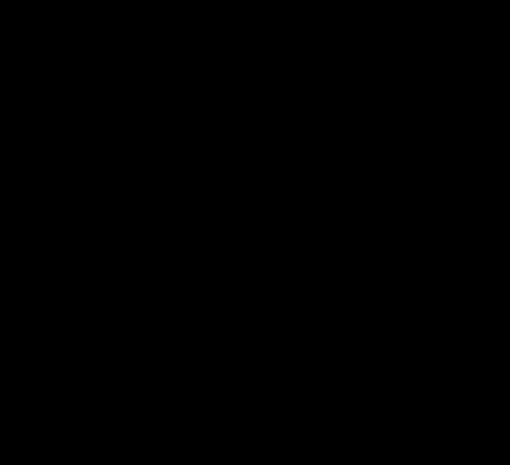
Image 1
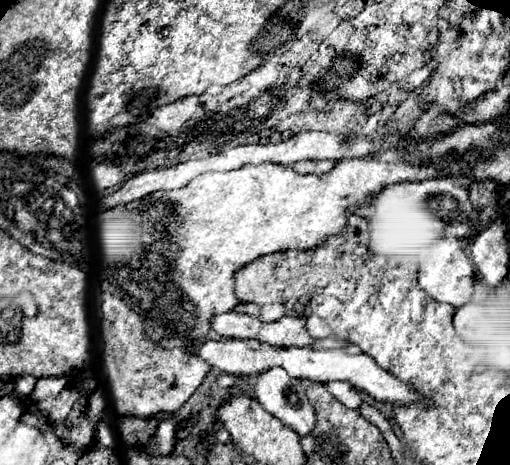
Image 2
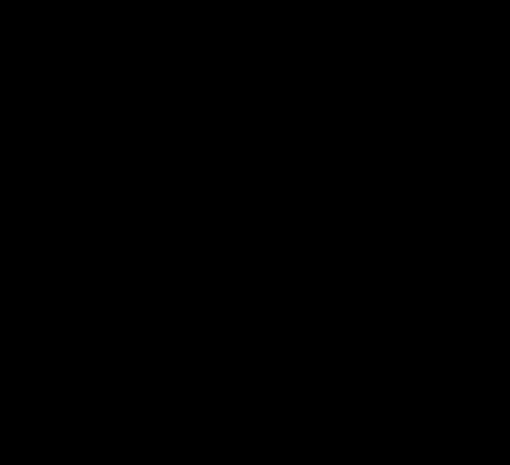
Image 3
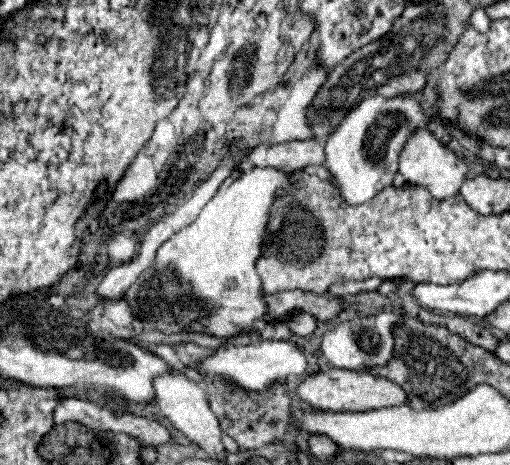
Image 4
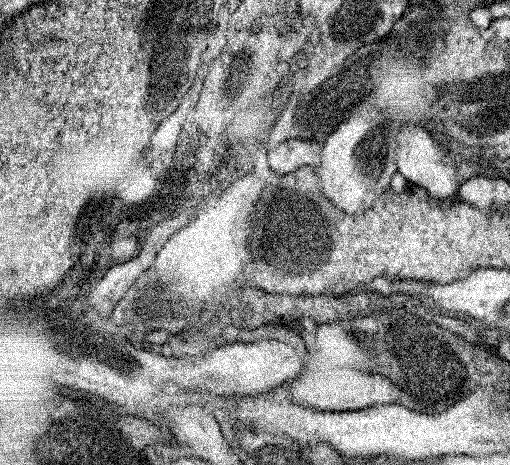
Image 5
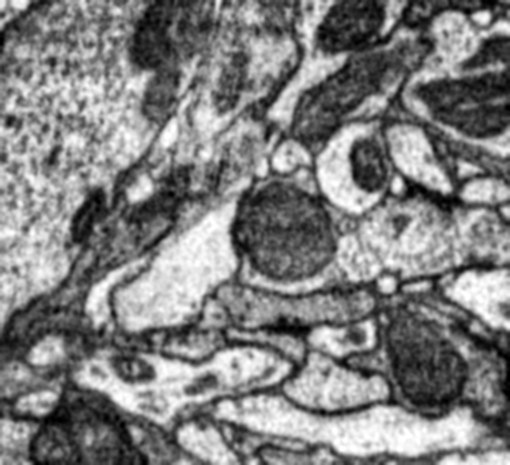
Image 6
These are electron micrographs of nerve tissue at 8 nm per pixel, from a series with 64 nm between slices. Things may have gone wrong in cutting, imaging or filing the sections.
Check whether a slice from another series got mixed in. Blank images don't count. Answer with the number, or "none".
none

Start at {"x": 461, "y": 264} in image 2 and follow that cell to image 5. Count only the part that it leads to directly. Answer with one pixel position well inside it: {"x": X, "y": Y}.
{"x": 420, "y": 161}

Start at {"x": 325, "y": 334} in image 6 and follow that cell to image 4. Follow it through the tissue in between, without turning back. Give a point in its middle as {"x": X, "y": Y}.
{"x": 365, "y": 343}

